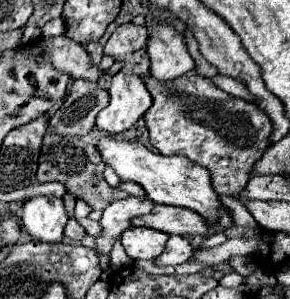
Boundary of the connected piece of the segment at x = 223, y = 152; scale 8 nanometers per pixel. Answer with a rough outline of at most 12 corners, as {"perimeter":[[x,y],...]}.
{"perimeter":[[196,71],[148,77],[150,143],[238,195],[270,145],[266,111]]}

